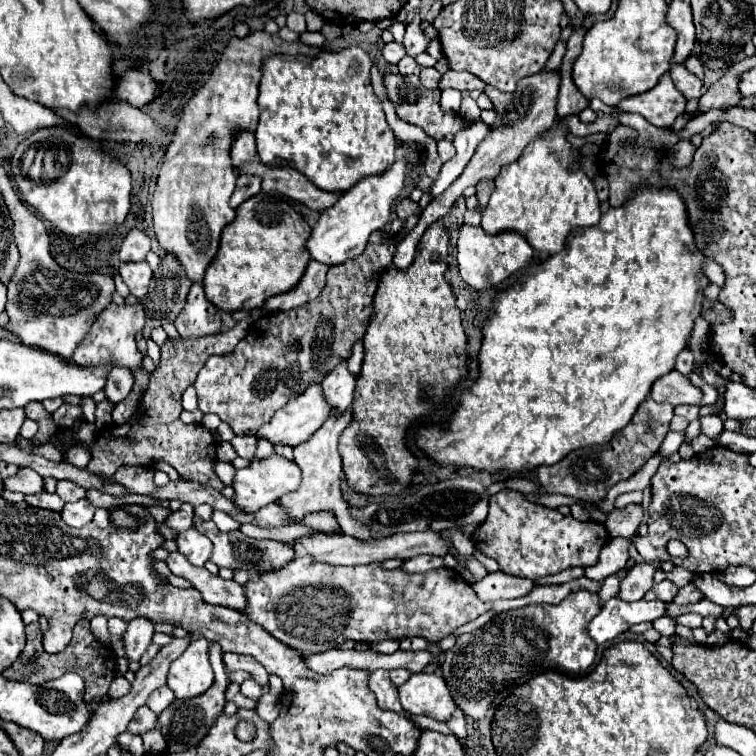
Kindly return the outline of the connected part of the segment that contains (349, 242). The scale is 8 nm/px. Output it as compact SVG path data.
M399 159L381 175L369 175L369 177L361 179L349 191L341 193L337 203L321 213L319 223L313 229L311 239L307 241L307 249L309 249L311 257L321 263L327 263L327 265L337 265L337 263L343 263L343 261L353 259L359 253L363 253L369 235L391 223L393 207L403 191L405 179L407 179L407 169L409 169L409 161Z

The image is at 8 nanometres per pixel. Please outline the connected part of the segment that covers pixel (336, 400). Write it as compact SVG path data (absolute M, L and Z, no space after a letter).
M341 359L321 383L321 387L325 389L325 395L329 397L329 405L333 405L333 409L337 411L345 411L351 407L355 385L357 385L357 375L349 371L345 359Z

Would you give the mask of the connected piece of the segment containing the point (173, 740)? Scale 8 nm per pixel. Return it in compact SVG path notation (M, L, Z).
M213 645L211 651L209 651L209 659L211 659L211 665L213 665L213 673L215 673L215 683L213 687L203 693L201 697L195 697L195 699L189 699L189 701L181 701L181 699L175 699L173 705L169 705L169 709L165 709L161 715L159 715L159 723L161 723L161 733L167 741L167 749L169 751L187 751L187 749L193 749L197 747L203 737L209 733L209 729L213 727L215 719L223 713L223 707L225 707L225 691L227 691L227 685L229 685L229 679L225 675L225 663L223 663L223 653L221 653L221 647L219 645Z

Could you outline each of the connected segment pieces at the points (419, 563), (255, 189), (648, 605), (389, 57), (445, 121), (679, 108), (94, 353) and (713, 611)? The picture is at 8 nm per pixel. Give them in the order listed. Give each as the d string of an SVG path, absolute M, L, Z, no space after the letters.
M417 555L413 559L403 561L403 565L399 569L407 571L407 573L423 573L423 571L431 571L431 569L439 569L443 567L443 559L437 555Z
M239 175L239 177L237 177L235 193L233 193L233 197L231 197L231 205L233 205L233 209L237 209L241 203L245 203L249 197L257 195L259 191L261 191L261 177Z
M617 597L609 599L599 615L595 615L587 627L589 637L595 643L605 643L615 639L619 633L627 631L631 625L641 623L641 621L655 621L657 617L665 615L665 603L663 601L635 601L635 603L625 603Z
M393 41L393 43L387 43L387 45L383 47L383 57L385 57L385 61L391 63L391 65L395 65L395 61L401 61L401 57L405 57L405 55L407 55L407 53L405 53L405 45L403 45L403 43Z
M387 73L383 83L385 83L385 87L387 87L389 99L393 101L395 109L397 109L397 115L399 115L403 121L407 121L407 123L413 123L413 125L423 127L433 139L439 141L439 139L443 139L447 133L459 133L459 131L465 127L463 117L460 117L456 113L443 113L443 111L439 109L441 91L439 91L439 89L427 89L427 87L423 87L417 75Z
M665 73L665 77L661 77L651 91L621 101L617 109L627 113L639 113L657 127L671 127L675 117L685 111L685 103L685 95L681 95L681 91L673 85L669 73Z
M111 303L105 313L93 323L89 337L83 341L81 351L73 353L73 359L79 365L113 365L113 367L127 367L137 369L141 365L141 351L137 349L137 333L141 333L145 325L145 311L143 305L115 305Z
M703 599L703 601L697 601L697 603L689 605L689 611L695 611L695 613L699 613L699 615L703 615L703 617L709 617L709 615L711 615L711 617L723 617L725 607Z

